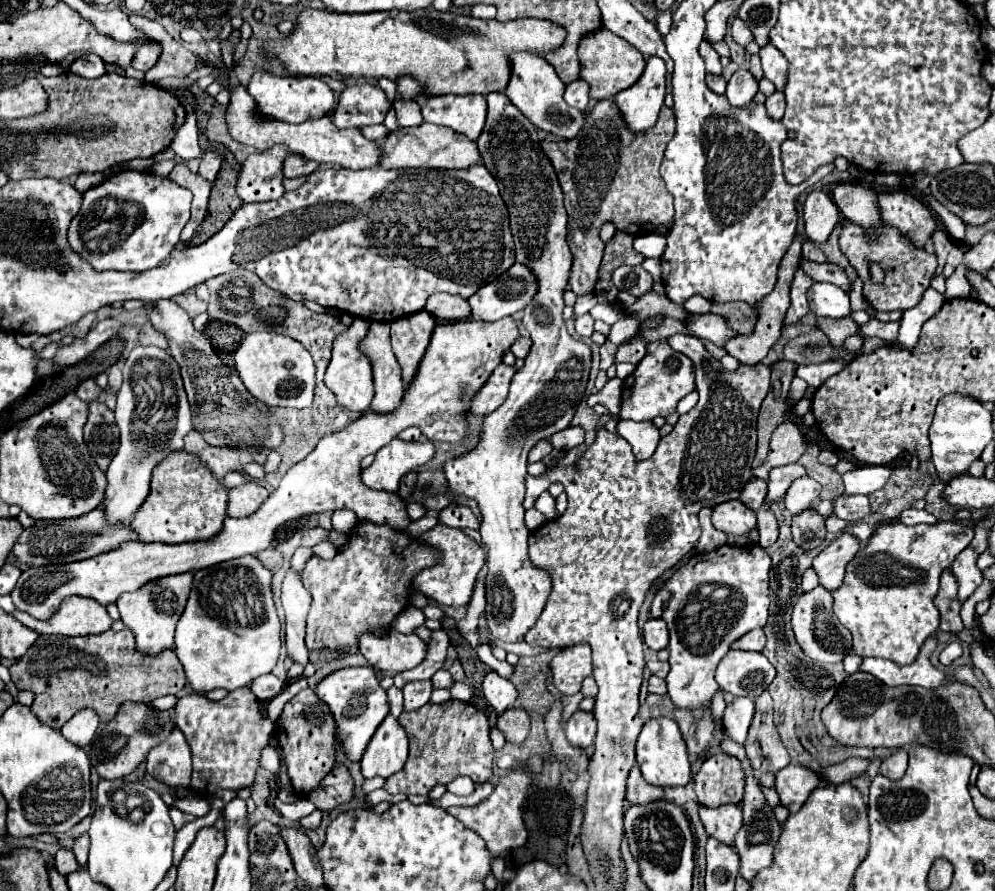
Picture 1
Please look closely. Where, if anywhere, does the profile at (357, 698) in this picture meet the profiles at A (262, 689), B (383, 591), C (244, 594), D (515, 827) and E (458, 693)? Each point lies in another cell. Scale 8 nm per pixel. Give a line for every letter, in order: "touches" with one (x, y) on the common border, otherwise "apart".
A: apart
B: apart
C: apart
D: apart
E: apart

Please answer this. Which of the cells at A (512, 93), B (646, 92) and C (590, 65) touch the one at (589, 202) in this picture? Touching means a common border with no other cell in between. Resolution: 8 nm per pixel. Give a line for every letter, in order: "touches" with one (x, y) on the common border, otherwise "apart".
A: touches (581, 127)
B: touches (629, 125)
C: touches (605, 97)

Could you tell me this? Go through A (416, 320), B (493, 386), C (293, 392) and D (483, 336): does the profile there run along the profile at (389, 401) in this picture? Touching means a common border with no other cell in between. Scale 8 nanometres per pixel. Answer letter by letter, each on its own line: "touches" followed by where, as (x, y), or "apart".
A: touches (395, 355)
B: apart
C: apart
D: touches (393, 409)

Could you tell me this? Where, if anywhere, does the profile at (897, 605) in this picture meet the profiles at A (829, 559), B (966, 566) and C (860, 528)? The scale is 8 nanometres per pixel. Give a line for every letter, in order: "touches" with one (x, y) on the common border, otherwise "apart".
A: touches (844, 568)
B: touches (958, 554)
C: touches (869, 537)

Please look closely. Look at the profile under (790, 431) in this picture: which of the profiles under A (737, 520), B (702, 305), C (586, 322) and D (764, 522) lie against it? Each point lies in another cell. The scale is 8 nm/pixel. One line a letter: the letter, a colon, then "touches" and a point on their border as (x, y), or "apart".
A: apart
B: apart
C: apart
D: apart

